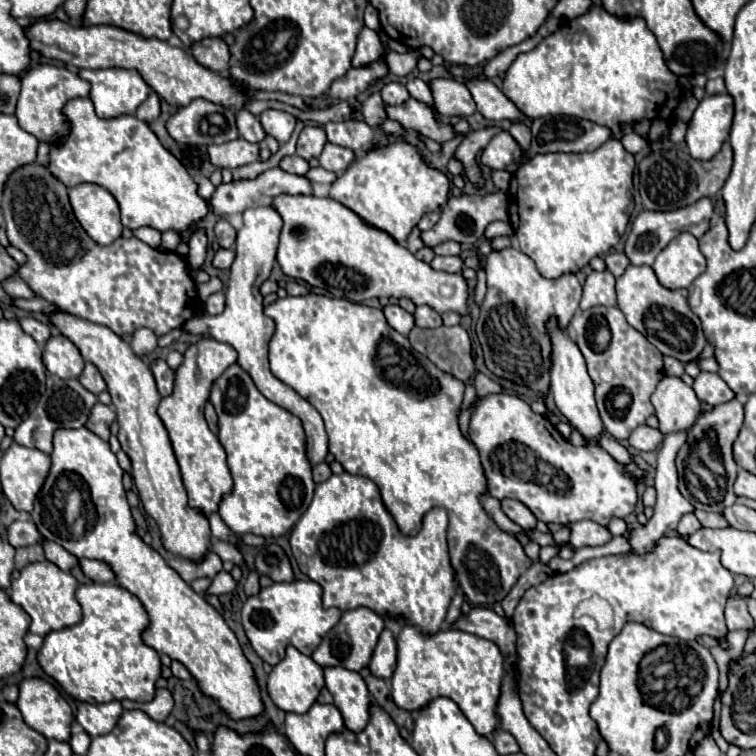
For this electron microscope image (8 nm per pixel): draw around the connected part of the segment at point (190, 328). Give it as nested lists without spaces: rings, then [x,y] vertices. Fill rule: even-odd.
[[[260,206],[260,208],[248,208],[244,210],[244,224],[238,230],[236,238],[236,258],[230,268],[230,280],[226,284],[226,310],[218,316],[192,316],[192,320],[184,322],[184,332],[192,336],[210,336],[218,342],[230,344],[238,352],[238,366],[250,374],[254,380],[256,388],[274,404],[286,408],[294,416],[298,416],[304,424],[306,430],[306,454],[310,464],[320,464],[326,454],[328,454],[328,436],[324,432],[324,422],[322,416],[290,386],[280,382],[272,372],[270,372],[270,362],[268,362],[268,344],[274,334],[274,320],[264,316],[264,298],[260,294],[262,282],[268,280],[274,260],[276,260],[276,248],[278,248],[278,234],[282,228],[282,220],[278,212],[270,206]]]

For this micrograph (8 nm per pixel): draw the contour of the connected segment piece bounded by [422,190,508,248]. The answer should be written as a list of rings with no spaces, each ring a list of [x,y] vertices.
[[[498,190],[498,192],[486,194],[486,196],[462,194],[458,198],[450,198],[448,200],[448,204],[444,206],[444,210],[440,214],[438,224],[432,230],[424,232],[422,240],[430,248],[434,248],[434,246],[438,246],[442,242],[448,242],[448,240],[454,240],[458,244],[474,246],[474,244],[478,244],[484,238],[486,226],[490,222],[496,222],[496,220],[508,220],[508,196],[506,196],[506,192]]]

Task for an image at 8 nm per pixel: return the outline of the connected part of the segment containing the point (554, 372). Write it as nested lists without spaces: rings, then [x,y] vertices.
[[[548,322],[548,330],[552,334],[552,368],[550,368],[550,380],[552,380],[552,396],[556,402],[556,408],[568,418],[570,426],[582,434],[588,446],[598,446],[600,438],[604,434],[604,424],[600,420],[600,414],[596,410],[594,402],[594,384],[586,372],[584,356],[570,338],[568,330],[558,330],[556,322]]]

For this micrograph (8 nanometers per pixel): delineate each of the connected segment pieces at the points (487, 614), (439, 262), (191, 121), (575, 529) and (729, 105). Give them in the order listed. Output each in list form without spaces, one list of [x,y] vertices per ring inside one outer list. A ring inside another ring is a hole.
[[[472,608],[466,618],[458,618],[458,622],[452,628],[460,628],[464,632],[482,636],[486,640],[492,640],[500,652],[512,652],[512,660],[516,660],[516,632],[512,624],[498,616],[490,608]]]
[[[436,256],[436,258],[430,262],[430,266],[432,266],[434,270],[454,274],[454,272],[460,272],[460,270],[462,270],[462,260],[460,260],[458,256]]]
[[[196,98],[192,100],[188,106],[180,108],[168,122],[168,134],[182,144],[190,144],[190,146],[198,146],[198,144],[212,144],[212,136],[202,134],[200,132],[200,122],[202,118],[206,118],[208,114],[214,112],[224,112],[222,106],[216,106],[208,100]]]
[[[580,520],[570,526],[570,544],[574,548],[584,548],[584,546],[604,546],[612,540],[612,534],[608,532],[606,526],[596,524],[592,520]]]
[[[728,94],[706,96],[700,100],[686,132],[686,146],[692,158],[712,160],[728,138],[734,116],[734,102]]]

